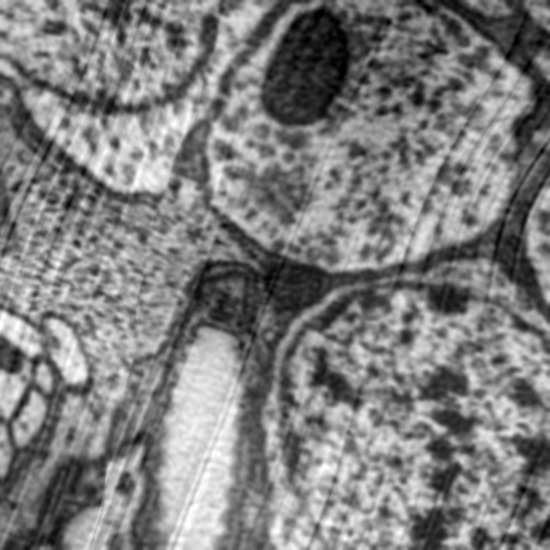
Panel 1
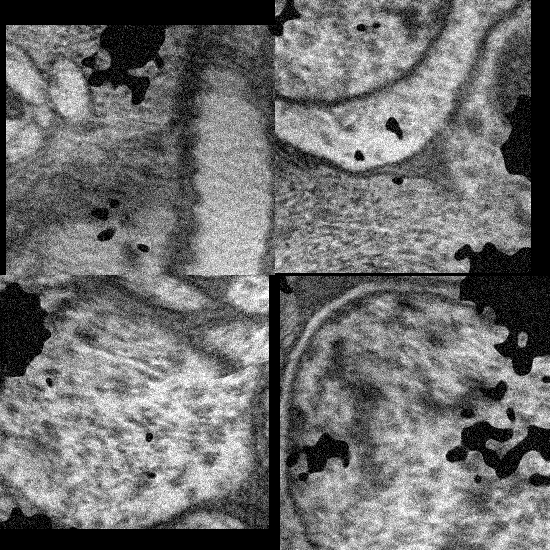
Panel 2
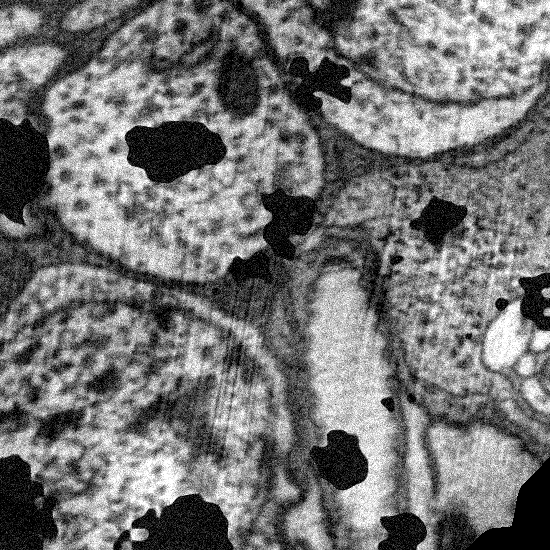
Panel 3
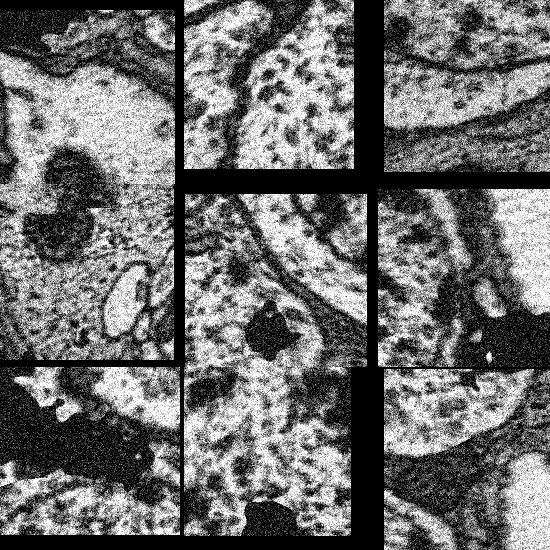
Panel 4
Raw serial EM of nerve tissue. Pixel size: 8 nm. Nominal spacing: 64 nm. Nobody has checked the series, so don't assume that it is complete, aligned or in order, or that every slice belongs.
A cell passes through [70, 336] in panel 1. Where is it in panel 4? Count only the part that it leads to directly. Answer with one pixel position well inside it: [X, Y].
[121, 309]

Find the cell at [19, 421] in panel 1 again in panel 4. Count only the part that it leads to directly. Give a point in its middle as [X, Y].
[162, 38]

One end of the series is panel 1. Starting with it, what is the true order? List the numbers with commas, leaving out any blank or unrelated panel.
1, 2, 3, 4

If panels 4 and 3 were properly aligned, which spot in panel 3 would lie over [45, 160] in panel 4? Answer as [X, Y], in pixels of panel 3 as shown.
[431, 508]

